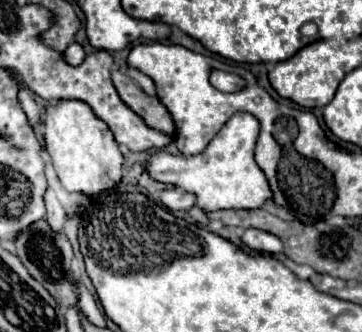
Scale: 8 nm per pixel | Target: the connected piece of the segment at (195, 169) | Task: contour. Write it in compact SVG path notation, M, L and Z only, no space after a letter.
M237 112L231 120L219 130L219 134L209 142L209 146L197 156L173 156L165 150L157 150L147 164L149 174L165 184L179 186L197 196L197 206L205 212L235 208L251 210L261 208L263 202L273 198L269 182L263 170L253 160L253 148L259 134L259 122L251 114Z

